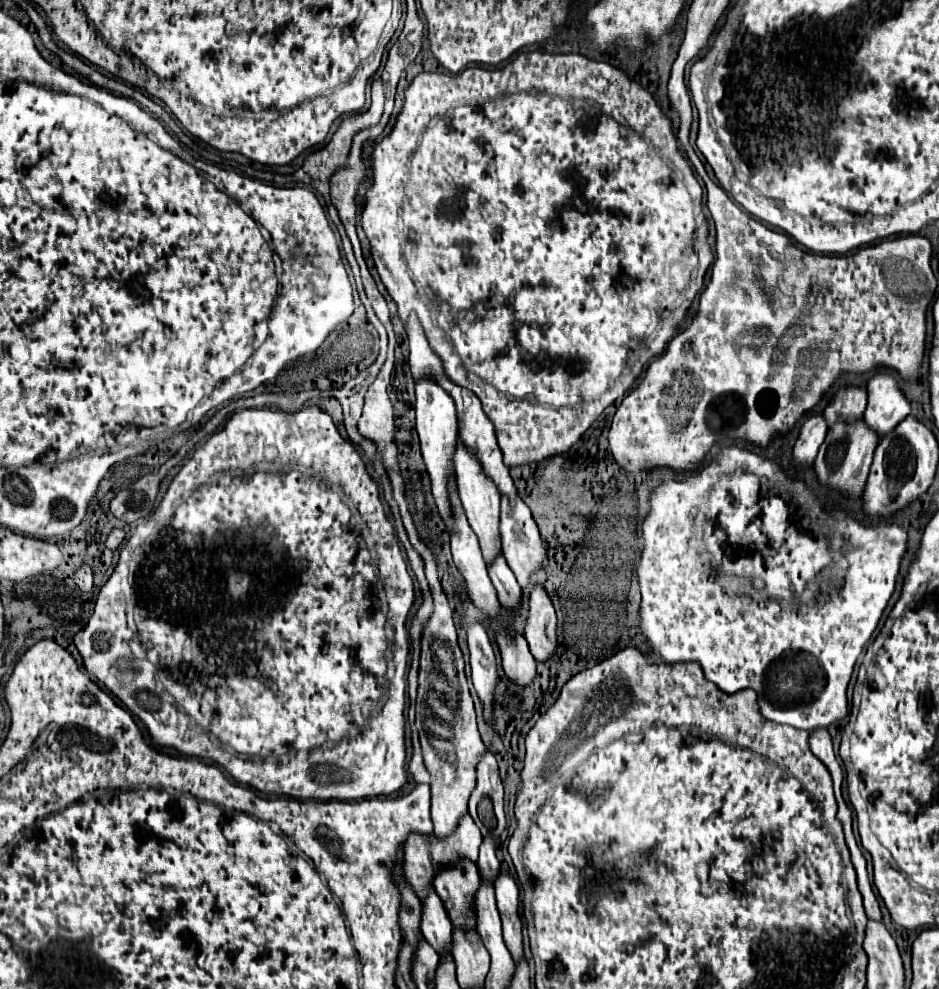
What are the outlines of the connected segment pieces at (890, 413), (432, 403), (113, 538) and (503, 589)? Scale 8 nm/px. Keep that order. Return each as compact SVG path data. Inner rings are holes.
M887 370L875 372L875 376L867 384L869 404L865 410L865 420L871 428L879 432L879 438L893 430L909 412L911 404L895 376Z
M429 374L417 380L415 392L417 392L415 408L417 408L417 432L421 440L421 452L423 452L423 460L431 478L431 490L433 490L437 510L449 528L451 504L447 496L447 480L449 480L449 474L455 474L455 468L453 468L453 452L455 452L455 438L457 438L455 402L451 402L451 396L441 386L437 386L437 382Z
M115 528L115 530L111 530L111 534L109 534L109 538L107 538L107 548L111 548L111 550L117 550L121 544L123 544L123 540L125 540L125 530L123 528Z
M503 554L495 556L495 560L487 566L487 572L499 594L499 602L511 612L517 610L519 602L521 602L521 586L517 584L517 578L515 578L513 570L507 566Z

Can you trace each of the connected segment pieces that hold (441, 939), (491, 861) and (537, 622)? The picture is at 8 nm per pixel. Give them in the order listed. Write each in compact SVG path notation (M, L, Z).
M433 884L427 886L427 898L423 898L423 916L421 916L421 932L425 940L439 952L445 954L451 950L451 920L447 918L447 910L439 894L435 894Z
M485 838L483 840L483 844L479 848L477 868L479 868L479 872L485 874L485 878L489 878L491 882L495 880L495 876L499 872L499 860L495 856L495 840L493 838Z
M533 586L529 594L529 614L525 624L525 638L537 662L553 656L557 648L557 618L549 594L543 586Z

